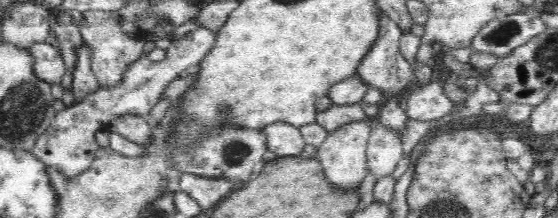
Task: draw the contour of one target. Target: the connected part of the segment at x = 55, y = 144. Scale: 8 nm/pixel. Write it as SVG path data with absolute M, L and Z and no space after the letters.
M201 27L184 35L184 37L173 40L168 47L167 57L161 62L151 62L148 57L139 58L127 68L123 80L117 86L95 90L89 96L85 96L79 104L66 107L58 111L53 118L49 129L39 136L32 153L41 162L55 167L63 177L74 177L85 172L93 162L98 146L95 134L99 130L106 129L107 124L115 118L127 114L136 116L147 116L162 98L165 88L179 77L179 73L195 66L205 58L215 42L215 31Z

